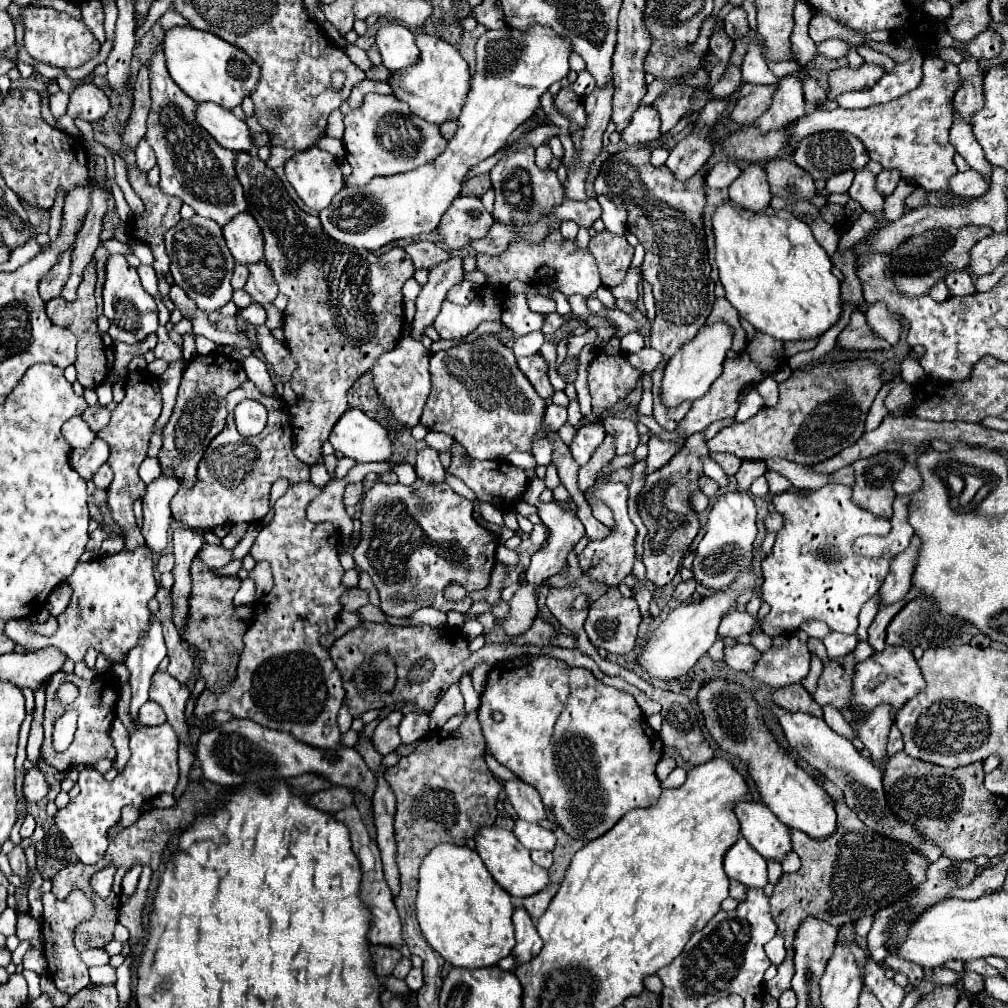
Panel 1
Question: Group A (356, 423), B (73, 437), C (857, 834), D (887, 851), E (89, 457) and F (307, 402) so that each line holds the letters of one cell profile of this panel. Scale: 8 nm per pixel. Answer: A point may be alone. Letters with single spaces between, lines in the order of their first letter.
A
B
C D
E
F

